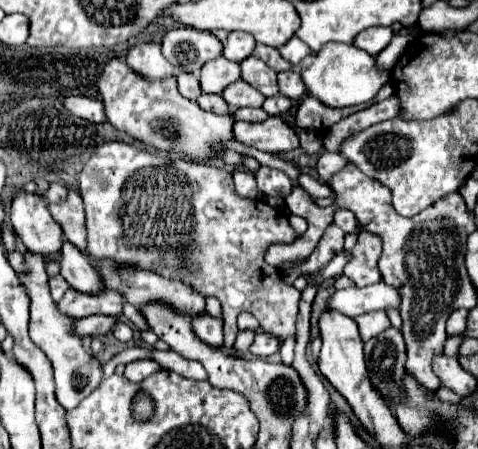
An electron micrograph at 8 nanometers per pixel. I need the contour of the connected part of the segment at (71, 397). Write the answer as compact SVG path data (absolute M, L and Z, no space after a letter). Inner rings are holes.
M26 252L24 260L28 264L28 272L20 274L20 280L28 286L30 296L30 340L48 356L54 368L54 382L56 382L56 398L64 406L64 410L74 410L102 380L102 366L90 354L84 352L82 340L76 338L72 330L72 318L64 318L56 304L48 294L48 276L44 272L44 260L40 254Z

